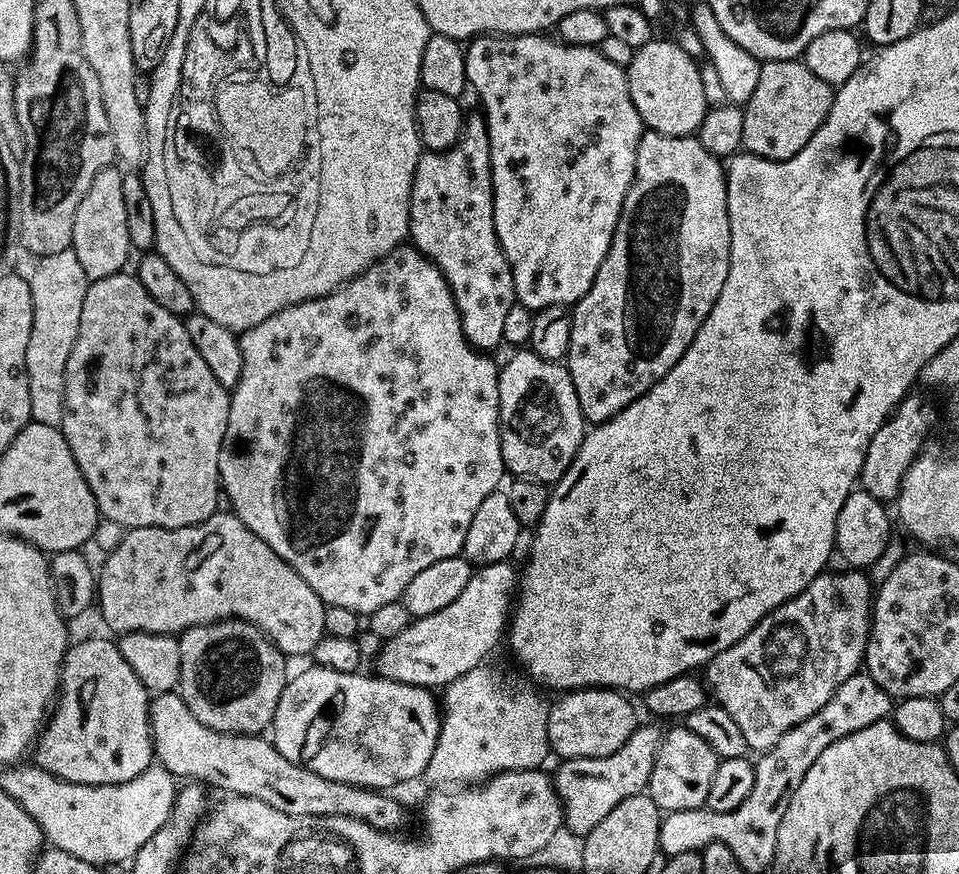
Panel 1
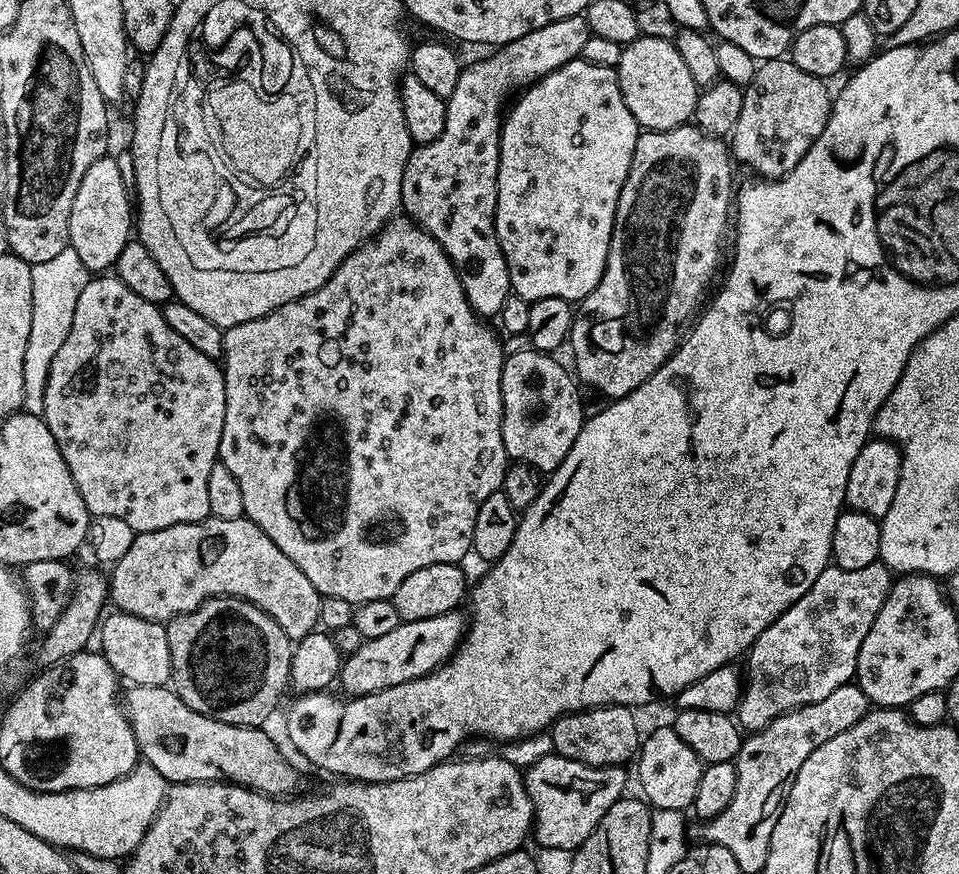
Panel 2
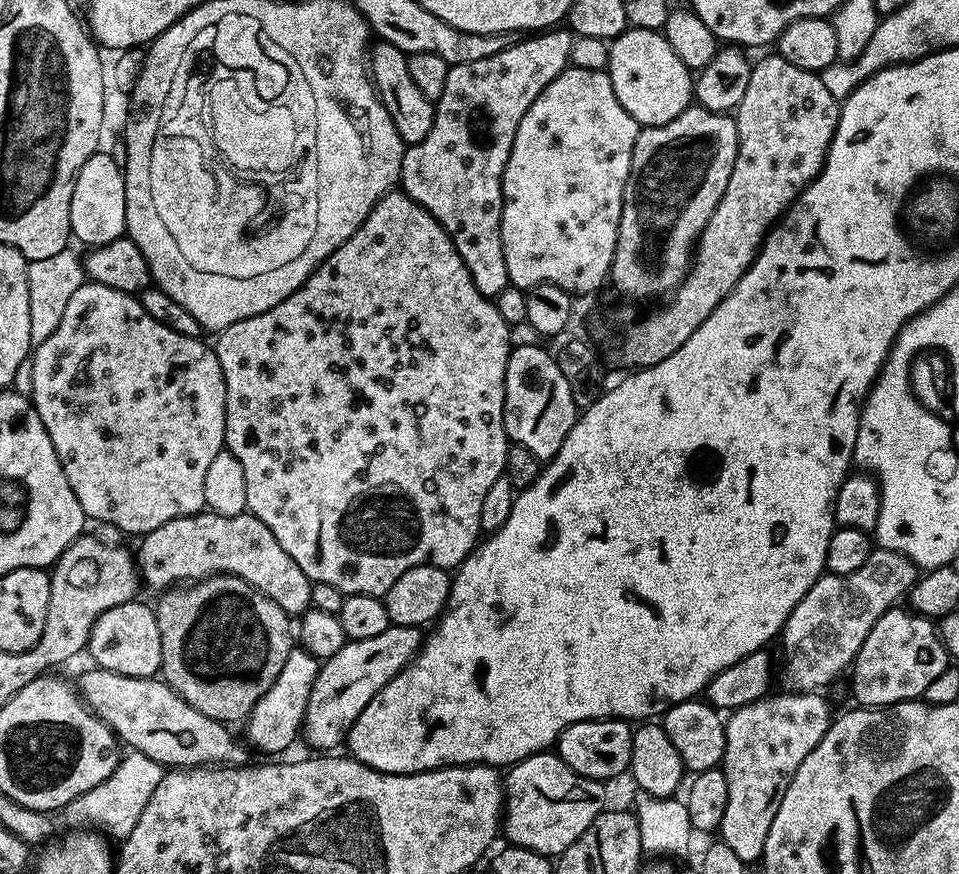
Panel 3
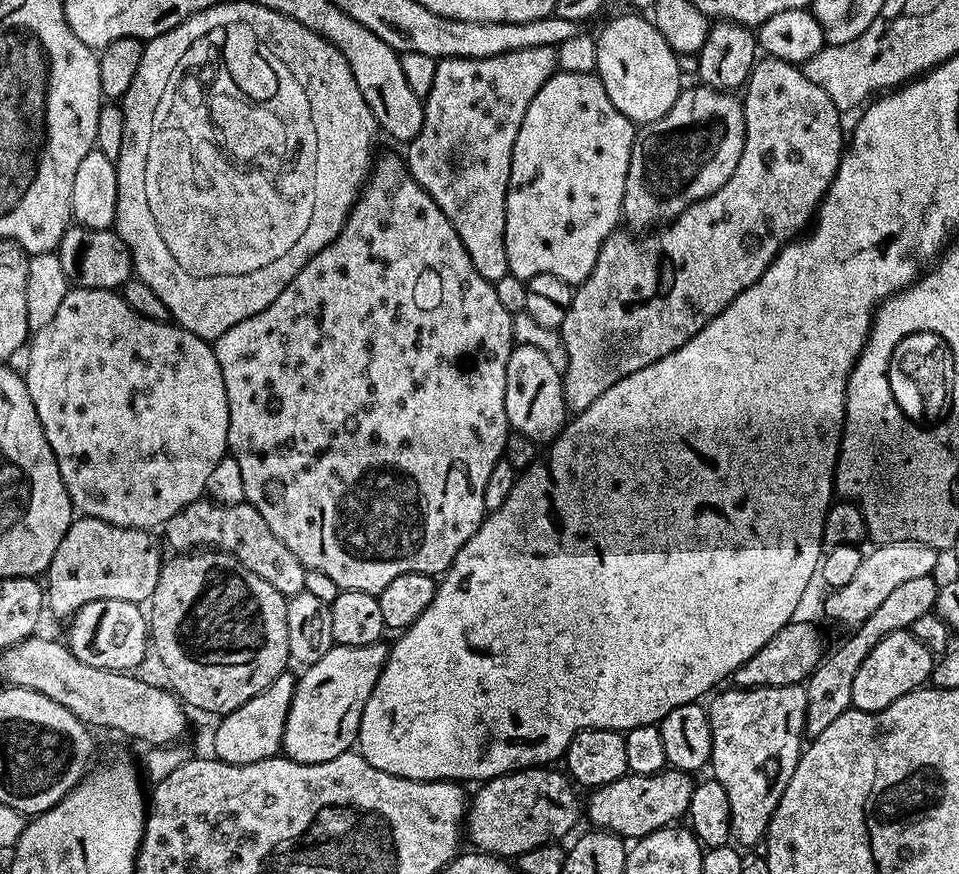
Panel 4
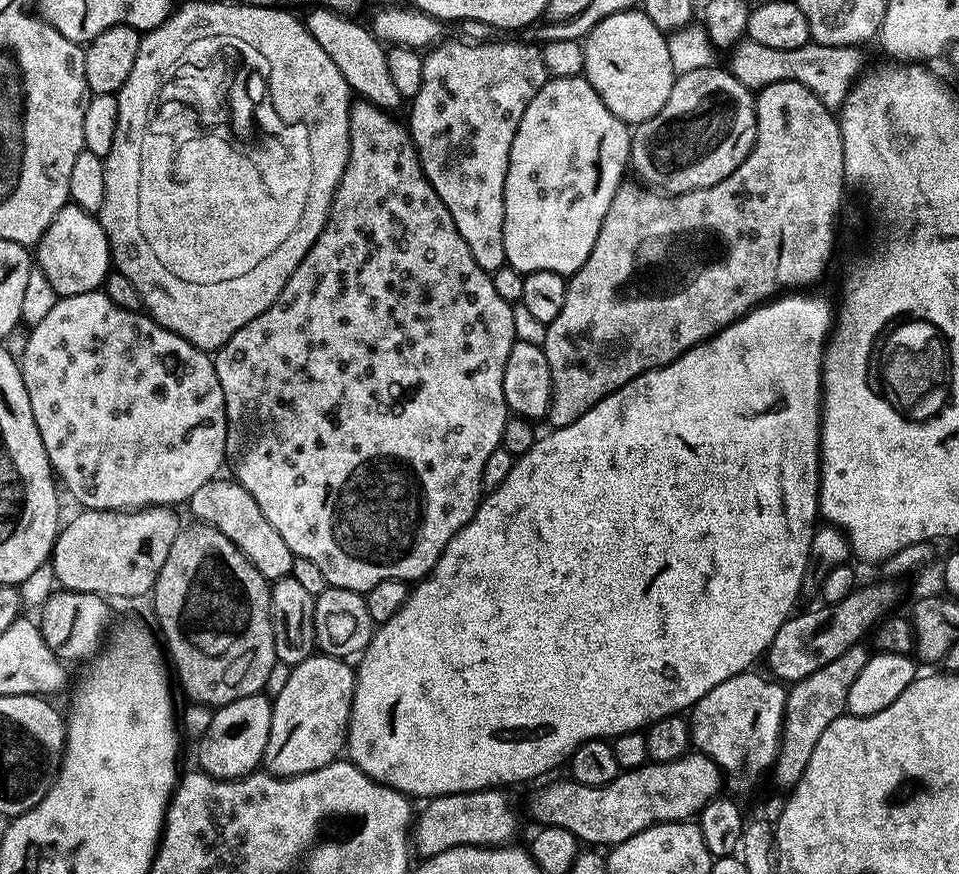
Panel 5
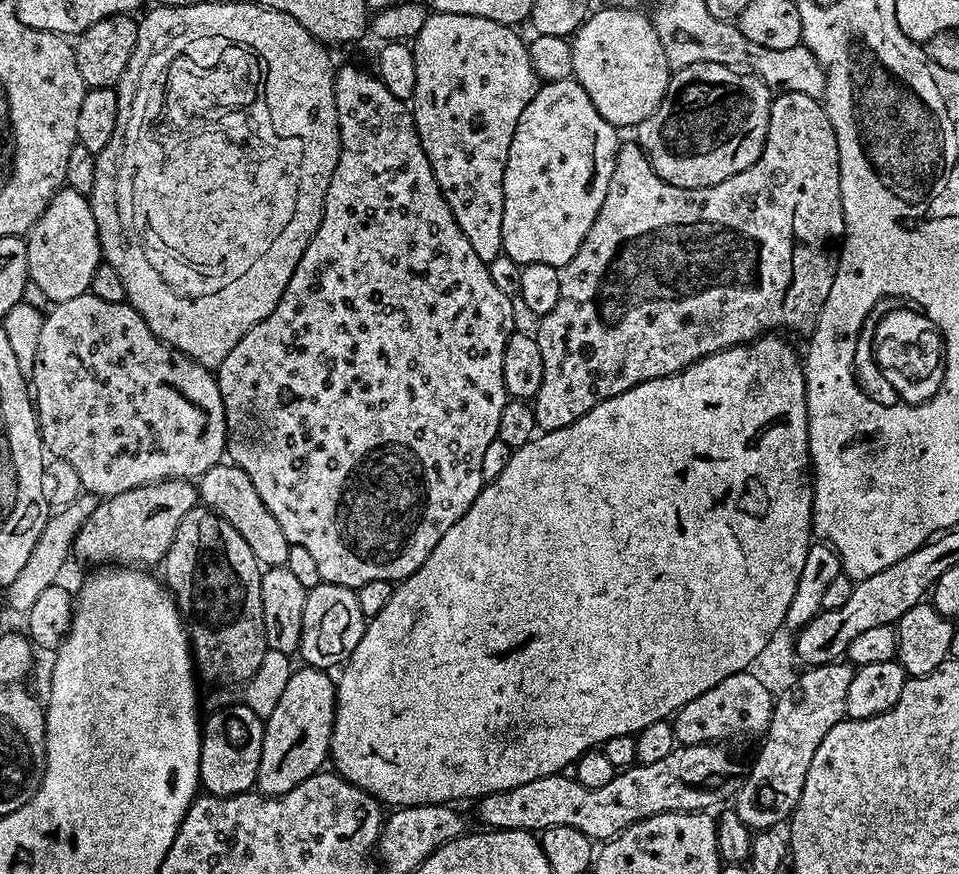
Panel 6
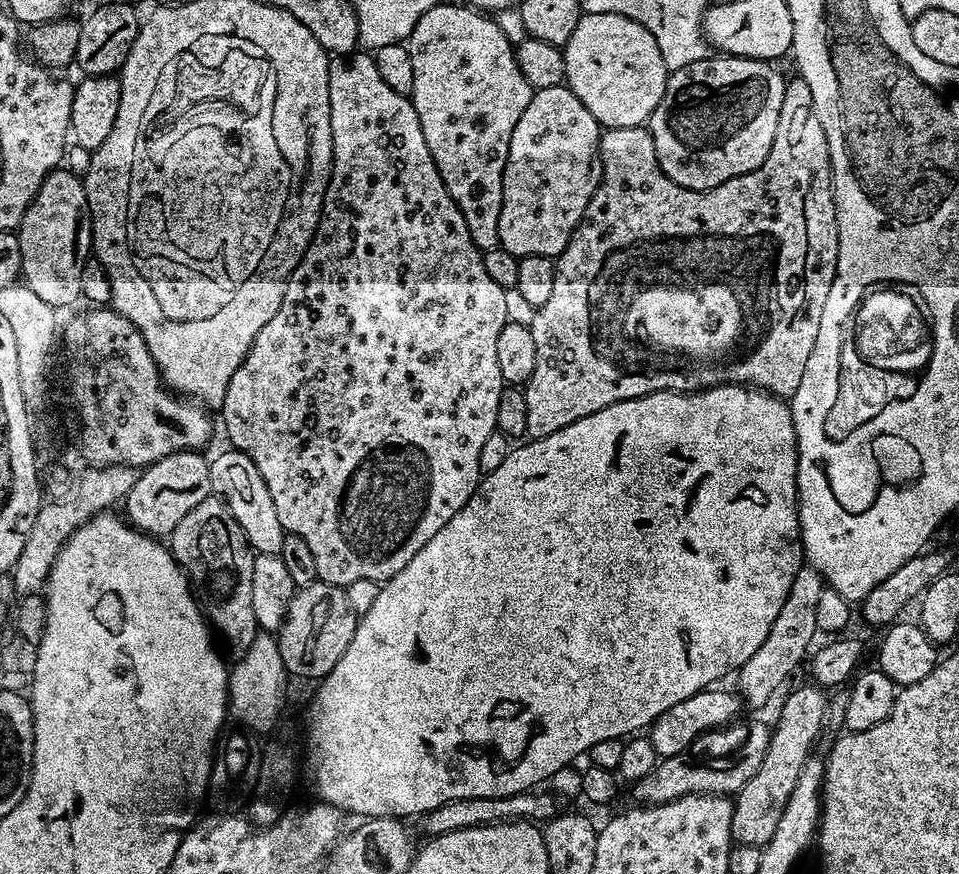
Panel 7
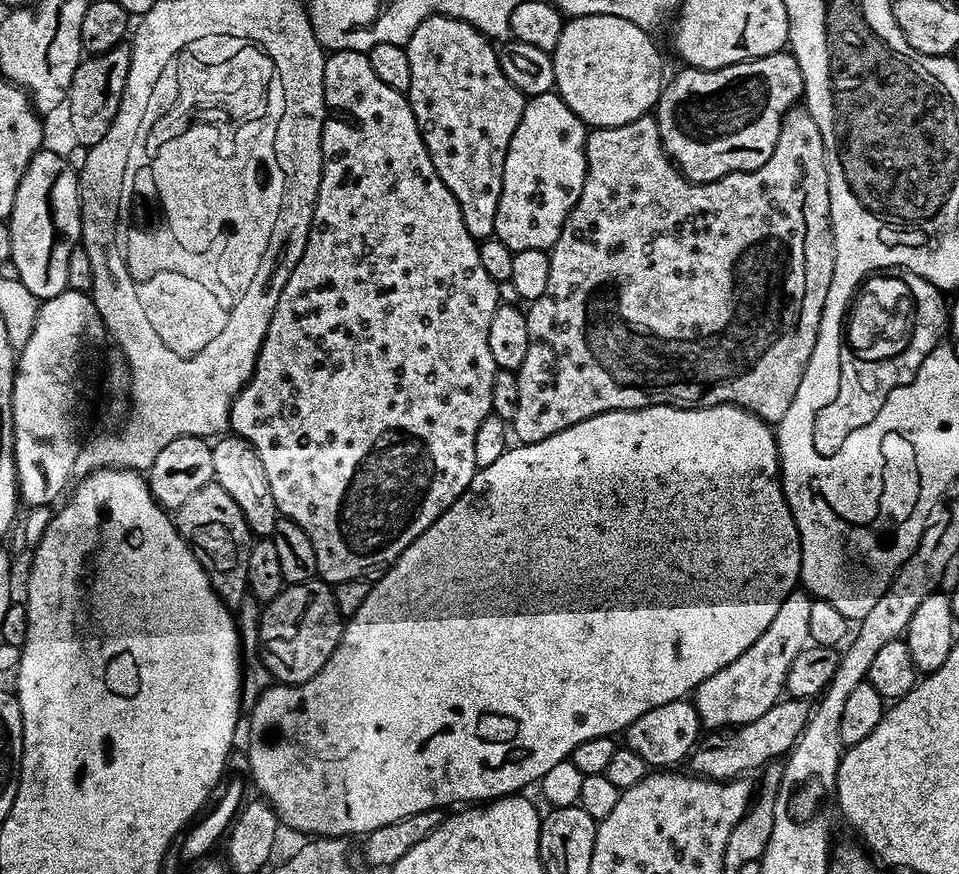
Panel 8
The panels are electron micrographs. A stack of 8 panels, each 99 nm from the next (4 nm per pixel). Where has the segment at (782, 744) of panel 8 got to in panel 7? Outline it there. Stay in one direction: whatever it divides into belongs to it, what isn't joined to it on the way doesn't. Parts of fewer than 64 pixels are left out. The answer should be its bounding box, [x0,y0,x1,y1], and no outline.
[631,724,772,805]

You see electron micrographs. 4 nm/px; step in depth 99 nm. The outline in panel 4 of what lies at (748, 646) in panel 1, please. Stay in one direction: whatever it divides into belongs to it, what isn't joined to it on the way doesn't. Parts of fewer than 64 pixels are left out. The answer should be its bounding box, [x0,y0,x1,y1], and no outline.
[824,540,937,630]

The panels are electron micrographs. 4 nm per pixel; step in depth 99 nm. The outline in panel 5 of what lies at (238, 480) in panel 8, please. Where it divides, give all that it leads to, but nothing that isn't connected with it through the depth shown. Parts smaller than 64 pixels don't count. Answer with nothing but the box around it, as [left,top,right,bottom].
[186,478,294,582]

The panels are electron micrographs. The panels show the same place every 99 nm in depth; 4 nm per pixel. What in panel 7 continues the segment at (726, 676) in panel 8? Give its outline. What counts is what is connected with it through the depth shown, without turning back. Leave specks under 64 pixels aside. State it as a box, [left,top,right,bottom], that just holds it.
[738,566,826,708]

